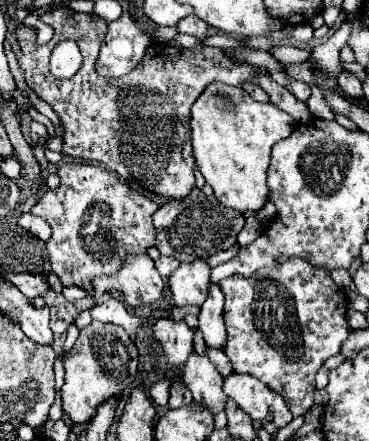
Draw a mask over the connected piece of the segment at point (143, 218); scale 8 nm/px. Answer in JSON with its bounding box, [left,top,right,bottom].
[32,161,158,295]

